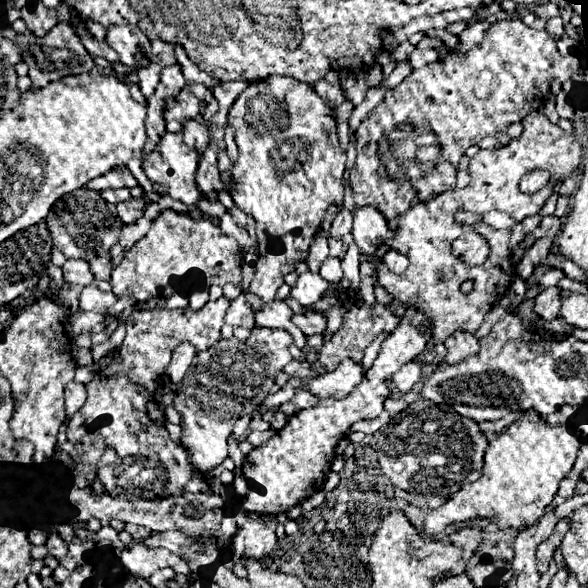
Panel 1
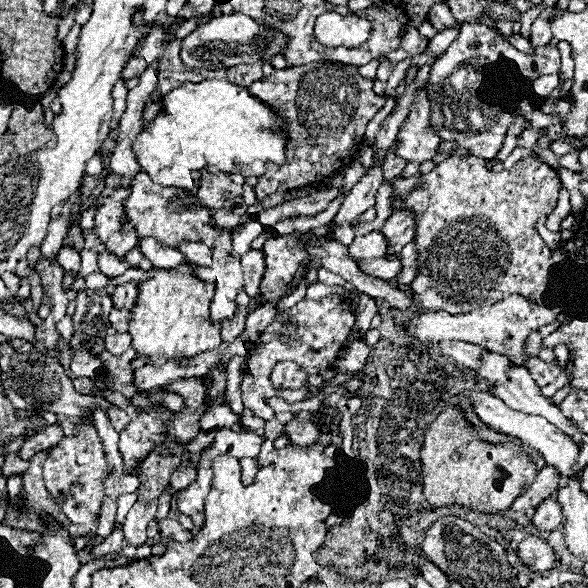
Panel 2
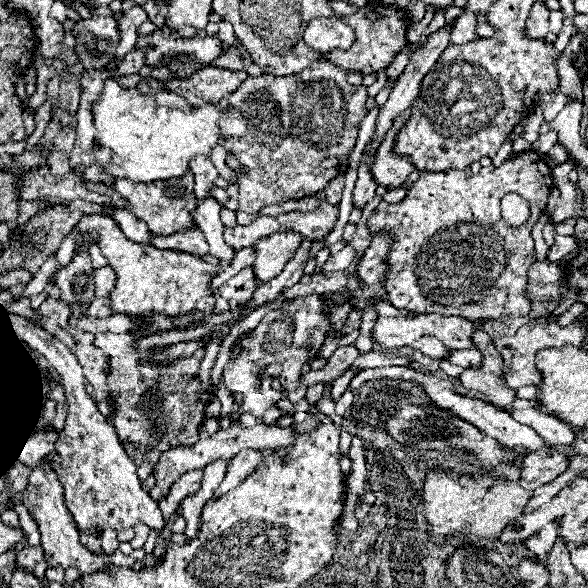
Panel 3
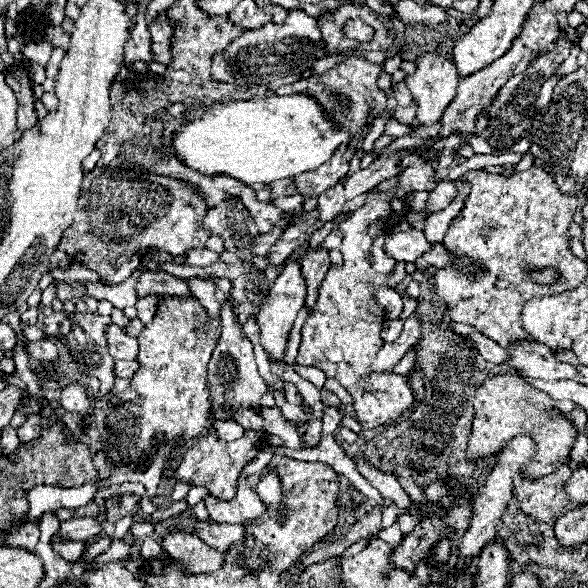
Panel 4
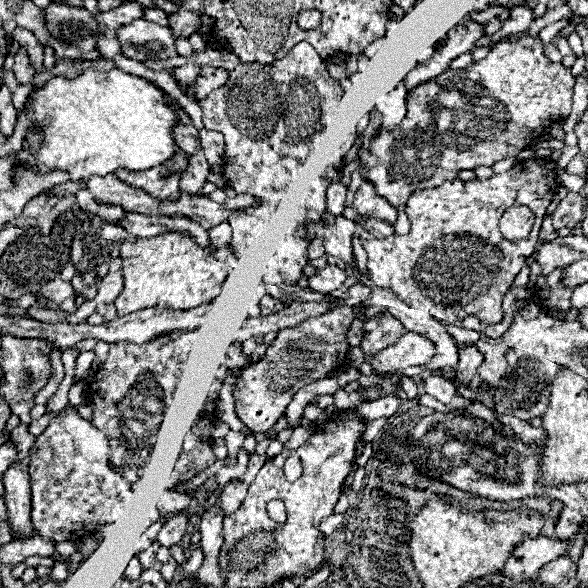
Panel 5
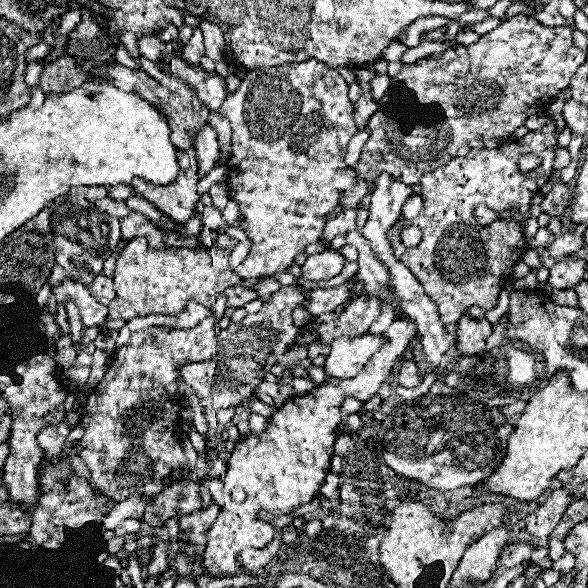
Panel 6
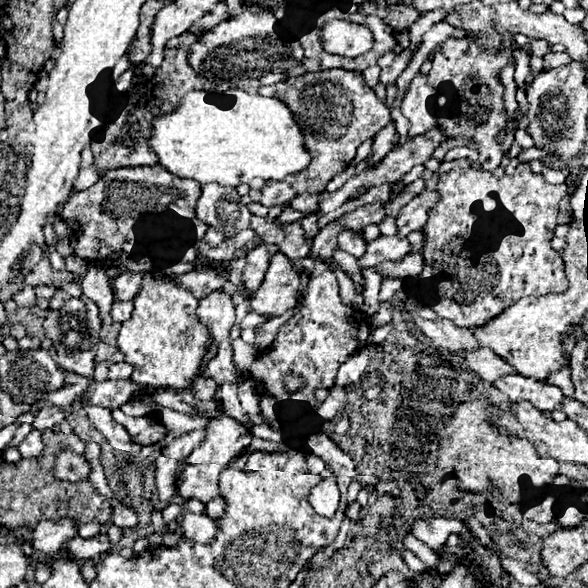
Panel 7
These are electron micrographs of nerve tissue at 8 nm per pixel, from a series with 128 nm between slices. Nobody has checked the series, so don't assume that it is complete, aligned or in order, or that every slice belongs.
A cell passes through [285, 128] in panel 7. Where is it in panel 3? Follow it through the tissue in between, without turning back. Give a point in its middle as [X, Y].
[139, 136]

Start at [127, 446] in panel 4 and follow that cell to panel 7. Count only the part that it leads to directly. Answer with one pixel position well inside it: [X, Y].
[165, 340]

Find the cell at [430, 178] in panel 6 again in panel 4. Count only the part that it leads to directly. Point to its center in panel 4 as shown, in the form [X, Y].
[519, 224]

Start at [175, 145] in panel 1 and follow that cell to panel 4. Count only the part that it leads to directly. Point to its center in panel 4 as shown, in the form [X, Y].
[120, 215]

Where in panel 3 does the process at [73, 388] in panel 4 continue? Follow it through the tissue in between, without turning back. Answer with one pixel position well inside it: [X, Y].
[30, 454]

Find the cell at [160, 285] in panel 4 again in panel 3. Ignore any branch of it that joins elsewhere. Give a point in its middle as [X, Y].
[105, 278]

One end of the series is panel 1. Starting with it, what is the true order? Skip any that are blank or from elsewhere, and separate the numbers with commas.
1, 6, 5, 3, 2, 7, 4

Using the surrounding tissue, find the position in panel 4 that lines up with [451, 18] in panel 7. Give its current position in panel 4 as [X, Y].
[463, 19]

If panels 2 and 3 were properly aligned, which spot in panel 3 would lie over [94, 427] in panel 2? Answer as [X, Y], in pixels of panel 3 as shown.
[102, 422]

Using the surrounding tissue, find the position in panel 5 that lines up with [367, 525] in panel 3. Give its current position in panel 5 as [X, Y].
[363, 531]

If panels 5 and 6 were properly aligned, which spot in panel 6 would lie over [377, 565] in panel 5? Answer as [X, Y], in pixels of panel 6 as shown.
[369, 557]

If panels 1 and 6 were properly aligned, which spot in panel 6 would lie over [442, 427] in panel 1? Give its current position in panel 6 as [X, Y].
[444, 418]

